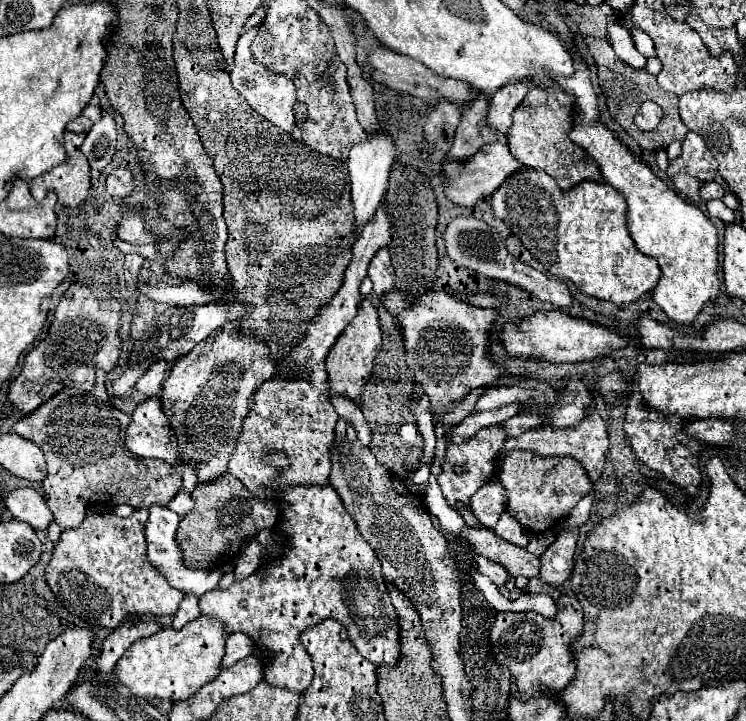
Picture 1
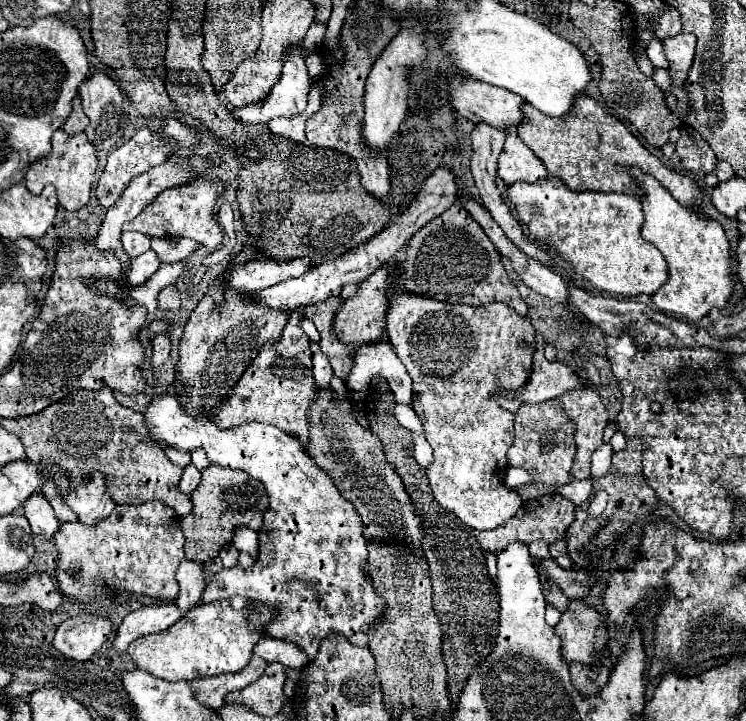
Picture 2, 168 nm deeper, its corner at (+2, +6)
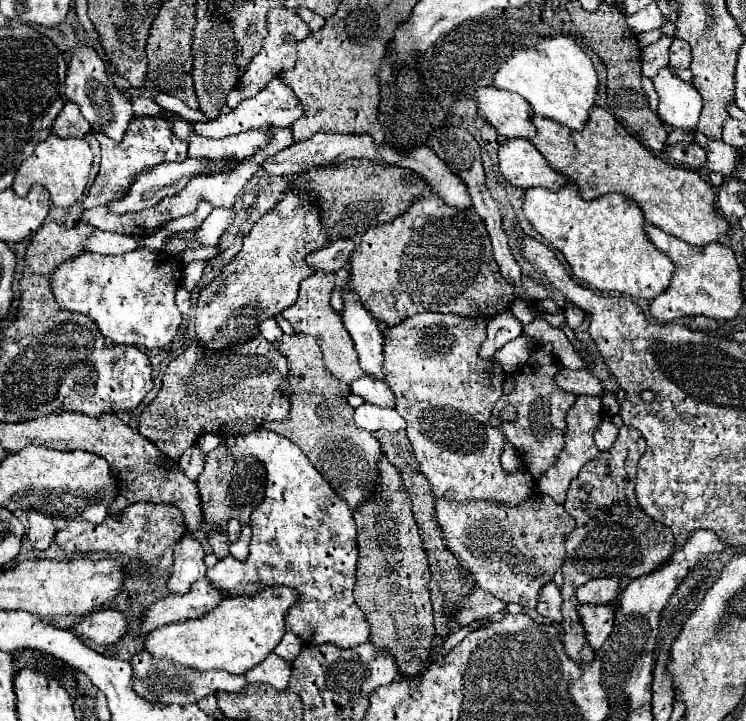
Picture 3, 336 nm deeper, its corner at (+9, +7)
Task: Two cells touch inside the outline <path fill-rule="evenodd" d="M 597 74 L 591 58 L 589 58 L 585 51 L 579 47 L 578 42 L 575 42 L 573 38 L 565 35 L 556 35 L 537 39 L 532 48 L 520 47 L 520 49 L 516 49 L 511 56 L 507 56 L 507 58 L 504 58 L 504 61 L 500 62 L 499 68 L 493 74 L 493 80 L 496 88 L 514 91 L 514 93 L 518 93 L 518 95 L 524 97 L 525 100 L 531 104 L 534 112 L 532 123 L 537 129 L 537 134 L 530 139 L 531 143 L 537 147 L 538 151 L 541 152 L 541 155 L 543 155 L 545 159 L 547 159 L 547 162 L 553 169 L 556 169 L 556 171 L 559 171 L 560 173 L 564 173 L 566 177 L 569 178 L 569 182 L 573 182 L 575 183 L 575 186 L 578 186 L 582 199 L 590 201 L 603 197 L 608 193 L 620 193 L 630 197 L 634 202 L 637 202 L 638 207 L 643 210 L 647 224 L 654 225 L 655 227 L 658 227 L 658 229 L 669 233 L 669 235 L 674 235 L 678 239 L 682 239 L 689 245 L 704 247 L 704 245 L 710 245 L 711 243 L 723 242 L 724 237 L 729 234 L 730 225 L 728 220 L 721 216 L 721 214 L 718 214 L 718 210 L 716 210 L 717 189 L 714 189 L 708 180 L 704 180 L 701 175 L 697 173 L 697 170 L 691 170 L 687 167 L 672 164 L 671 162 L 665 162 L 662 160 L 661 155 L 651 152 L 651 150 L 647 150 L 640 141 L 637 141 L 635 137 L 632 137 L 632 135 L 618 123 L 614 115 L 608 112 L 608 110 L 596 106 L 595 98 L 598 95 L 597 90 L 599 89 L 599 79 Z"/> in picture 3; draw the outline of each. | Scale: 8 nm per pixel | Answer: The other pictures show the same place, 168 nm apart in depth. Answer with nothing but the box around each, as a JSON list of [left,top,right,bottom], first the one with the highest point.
[[493,35,599,131],[530,106,730,247]]

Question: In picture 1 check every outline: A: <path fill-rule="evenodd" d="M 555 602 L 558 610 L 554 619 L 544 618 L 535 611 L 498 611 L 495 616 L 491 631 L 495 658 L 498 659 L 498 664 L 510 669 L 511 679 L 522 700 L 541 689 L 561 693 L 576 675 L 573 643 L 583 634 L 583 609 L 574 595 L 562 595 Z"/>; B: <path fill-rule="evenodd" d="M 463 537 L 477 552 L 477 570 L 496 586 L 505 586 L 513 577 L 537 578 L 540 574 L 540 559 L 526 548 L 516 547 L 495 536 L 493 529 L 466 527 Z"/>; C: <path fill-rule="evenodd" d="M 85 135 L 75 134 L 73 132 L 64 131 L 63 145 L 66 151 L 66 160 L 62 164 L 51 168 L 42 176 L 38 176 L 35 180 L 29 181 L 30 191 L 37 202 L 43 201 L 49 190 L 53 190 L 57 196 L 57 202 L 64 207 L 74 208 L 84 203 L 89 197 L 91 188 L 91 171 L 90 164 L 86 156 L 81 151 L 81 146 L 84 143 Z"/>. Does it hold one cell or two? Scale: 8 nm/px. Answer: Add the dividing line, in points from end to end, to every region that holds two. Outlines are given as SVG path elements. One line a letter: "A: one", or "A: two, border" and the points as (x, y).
A: one
B: two, border (479, 555), (497, 560), (511, 575)
C: one

